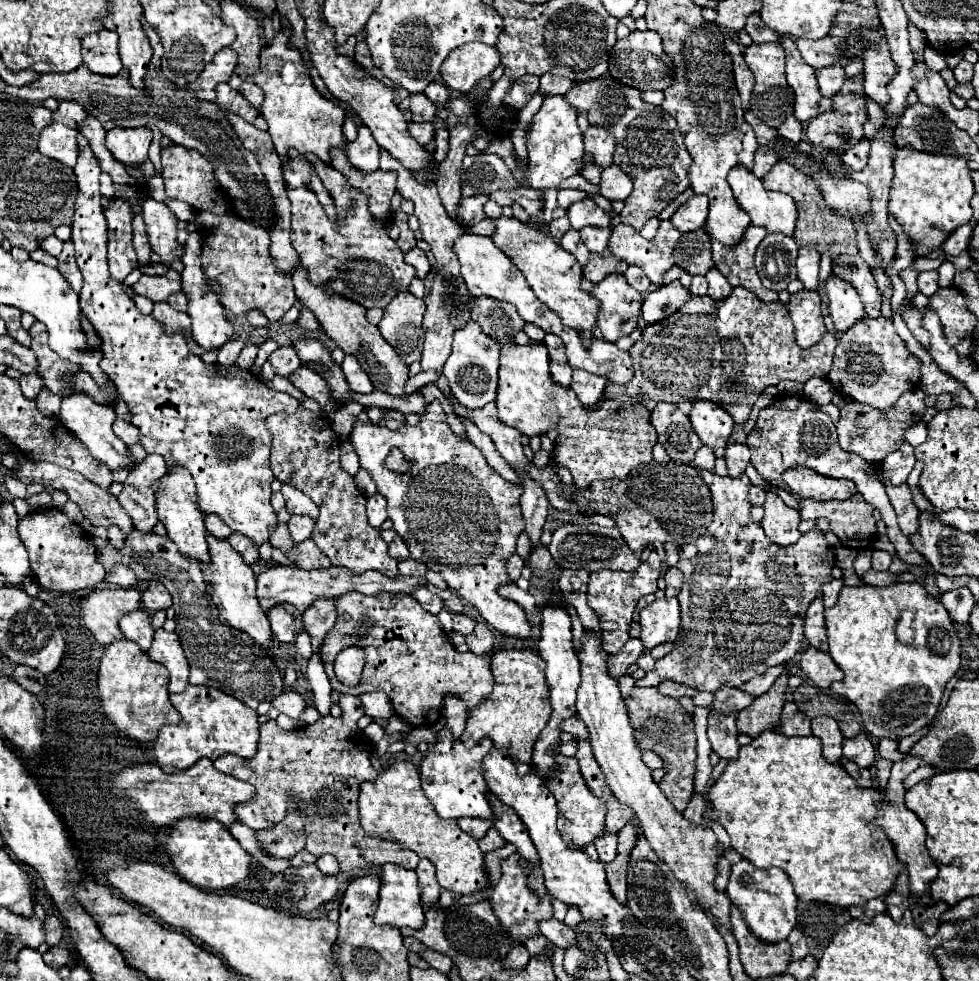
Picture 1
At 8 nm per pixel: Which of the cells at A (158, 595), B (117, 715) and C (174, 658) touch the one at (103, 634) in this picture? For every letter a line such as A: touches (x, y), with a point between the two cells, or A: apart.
A: touches (140, 599)
B: touches (114, 641)
C: apart

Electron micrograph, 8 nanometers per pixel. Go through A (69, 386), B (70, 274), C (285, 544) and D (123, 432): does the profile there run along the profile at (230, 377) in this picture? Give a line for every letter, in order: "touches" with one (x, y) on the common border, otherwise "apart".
A: touches (114, 384)
B: touches (77, 265)
C: touches (270, 531)
D: touches (136, 428)

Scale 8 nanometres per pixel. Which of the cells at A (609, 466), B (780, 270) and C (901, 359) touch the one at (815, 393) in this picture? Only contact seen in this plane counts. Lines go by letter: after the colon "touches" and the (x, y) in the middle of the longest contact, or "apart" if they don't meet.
A: touches (814, 377)
B: apart
C: touches (831, 384)

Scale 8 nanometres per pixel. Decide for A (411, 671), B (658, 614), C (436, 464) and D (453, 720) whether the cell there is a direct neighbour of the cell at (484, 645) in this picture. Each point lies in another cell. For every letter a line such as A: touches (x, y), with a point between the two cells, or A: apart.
A: touches (479, 653)
B: apart
C: touches (492, 629)
D: apart

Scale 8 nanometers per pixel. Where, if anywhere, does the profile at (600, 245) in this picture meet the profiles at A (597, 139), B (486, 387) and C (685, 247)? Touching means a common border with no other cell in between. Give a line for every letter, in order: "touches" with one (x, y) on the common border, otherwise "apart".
A: apart
B: apart
C: apart

